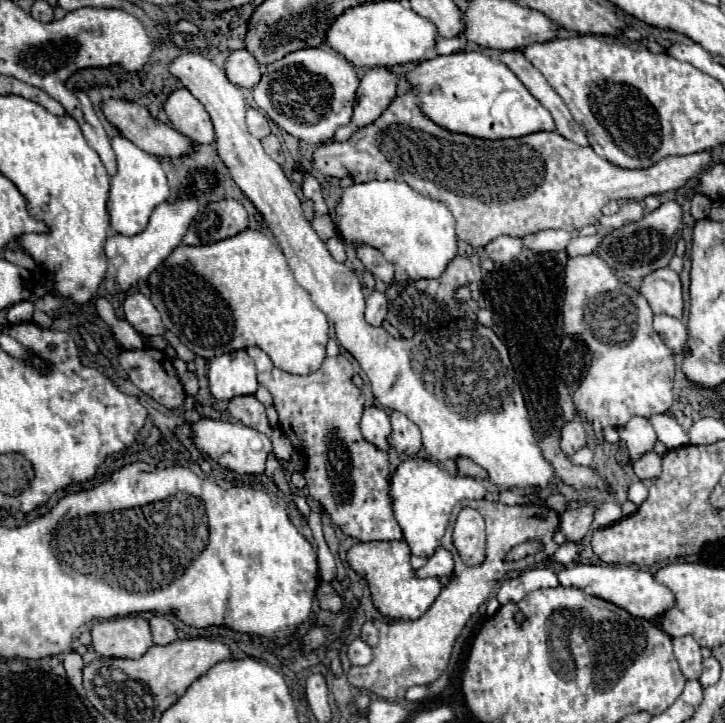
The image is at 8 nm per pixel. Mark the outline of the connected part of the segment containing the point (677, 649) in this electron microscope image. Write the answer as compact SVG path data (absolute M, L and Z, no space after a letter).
M681 636L673 640L673 652L687 680L697 680L701 676L701 648L691 636Z

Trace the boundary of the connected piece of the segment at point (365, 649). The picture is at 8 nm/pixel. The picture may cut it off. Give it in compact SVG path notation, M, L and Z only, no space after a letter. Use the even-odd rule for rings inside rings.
M357 638L357 640L353 640L353 642L349 644L347 658L349 658L351 664L365 666L365 664L369 664L369 662L373 660L373 652L371 652L371 648L369 648L361 638Z

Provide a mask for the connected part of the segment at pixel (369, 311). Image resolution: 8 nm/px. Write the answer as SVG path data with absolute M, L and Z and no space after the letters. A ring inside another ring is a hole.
M373 292L367 298L367 308L365 308L365 320L373 326L381 326L381 322L385 320L387 314L387 298L383 292Z

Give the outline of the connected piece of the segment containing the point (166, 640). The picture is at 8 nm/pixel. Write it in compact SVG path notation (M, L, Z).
M155 614L151 620L151 632L153 632L153 642L155 644L171 644L177 640L177 628L161 614Z

